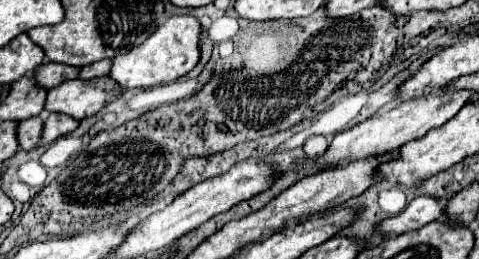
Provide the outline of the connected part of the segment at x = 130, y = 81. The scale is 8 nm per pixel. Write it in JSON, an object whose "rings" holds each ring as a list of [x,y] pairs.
{"rings":[[[172,16],[140,46],[128,50],[126,54],[112,58],[112,68],[110,68],[108,76],[116,84],[120,84],[124,90],[150,88],[150,86],[174,82],[174,80],[182,78],[184,74],[188,74],[198,64],[198,58],[200,58],[198,38],[200,38],[200,24],[196,18]]]}

